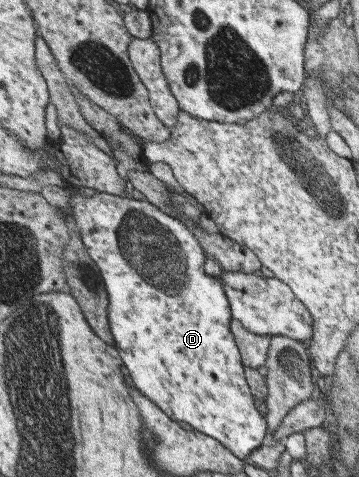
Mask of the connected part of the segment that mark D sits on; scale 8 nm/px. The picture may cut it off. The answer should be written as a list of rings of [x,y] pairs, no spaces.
[[[68,190],[68,193],[71,195],[69,204],[73,213],[72,223],[74,223],[71,227],[78,231],[84,247],[87,248],[88,255],[94,260],[95,266],[98,268],[98,274],[102,277],[103,287],[106,289],[108,298],[107,320],[110,324],[112,337],[116,341],[116,347],[118,347],[116,351],[120,351],[120,359],[126,367],[130,379],[132,379],[132,385],[140,387],[140,391],[144,391],[144,395],[172,421],[188,423],[192,429],[208,435],[212,439],[219,440],[224,447],[228,448],[228,451],[245,461],[248,454],[261,446],[263,437],[268,433],[268,427],[266,418],[260,414],[256,407],[254,397],[251,395],[251,388],[247,386],[246,376],[243,374],[242,356],[239,354],[238,344],[231,334],[230,301],[223,290],[223,284],[214,276],[207,276],[203,270],[203,246],[195,238],[190,228],[182,223],[180,219],[162,213],[155,205],[148,203],[146,200],[129,199],[125,196],[120,197],[100,192],[94,192],[91,197],[82,196],[81,193],[75,194],[71,190]]]

